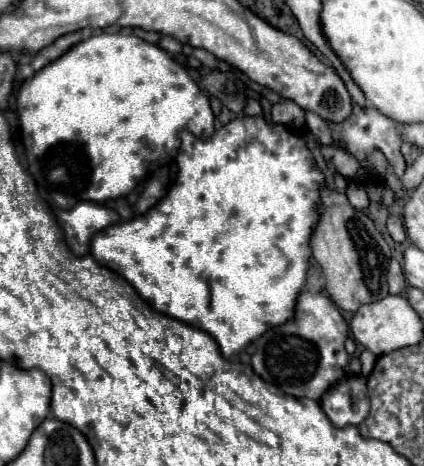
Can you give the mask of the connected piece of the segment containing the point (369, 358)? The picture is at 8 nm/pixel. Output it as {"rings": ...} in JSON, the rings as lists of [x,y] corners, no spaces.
{"rings":[[[364,349],[364,351],[360,353],[360,363],[362,363],[362,375],[364,375],[364,377],[370,375],[372,367],[374,367],[374,361],[376,361],[376,355],[374,355],[372,351]]]}

